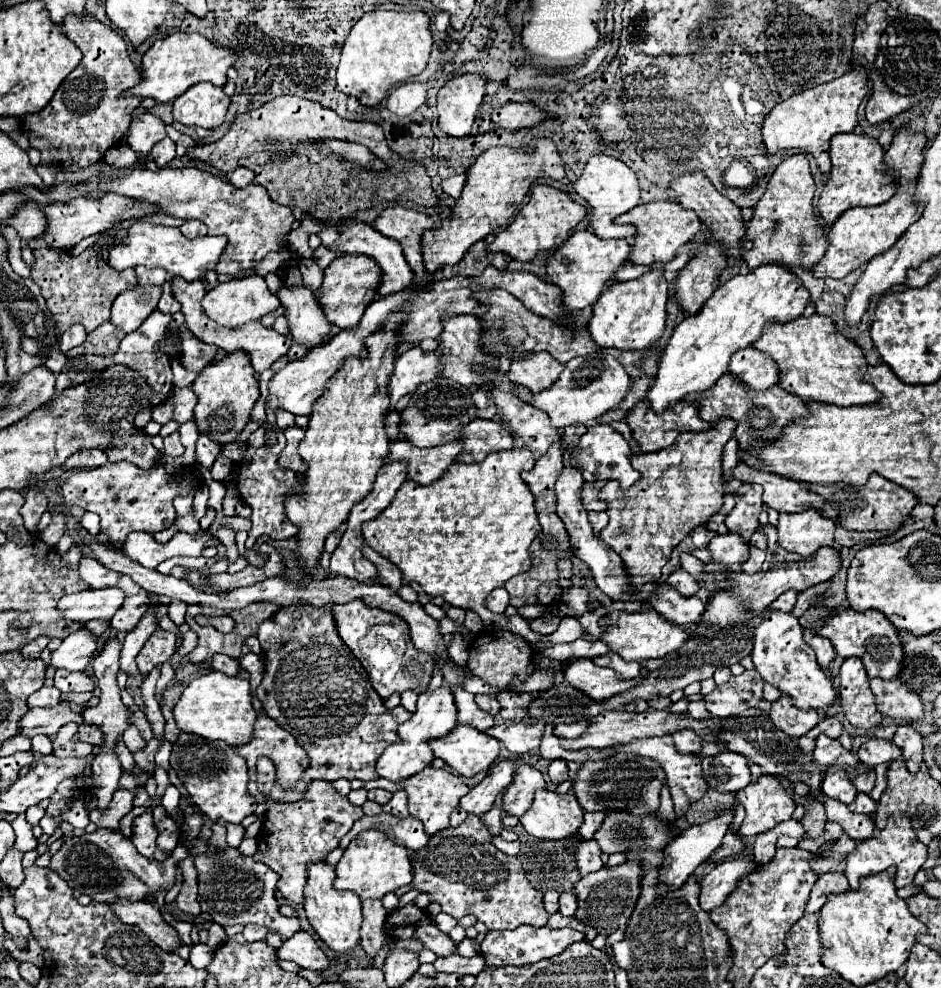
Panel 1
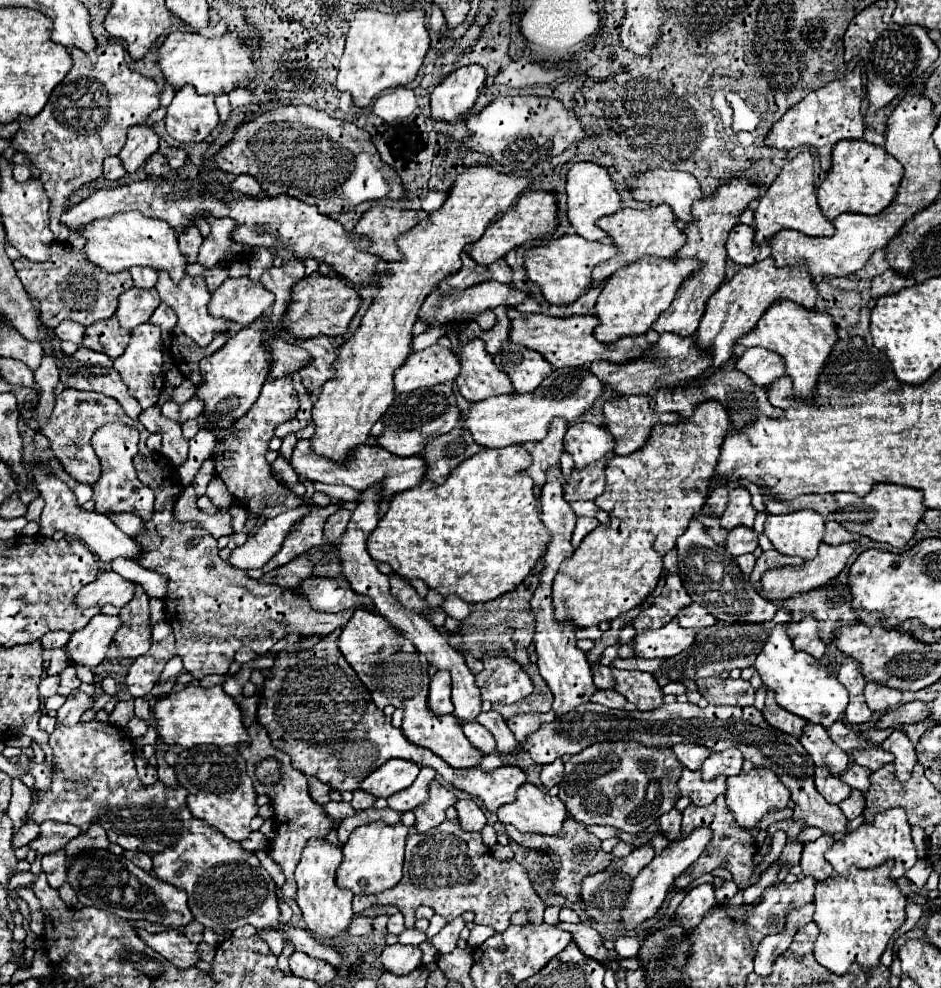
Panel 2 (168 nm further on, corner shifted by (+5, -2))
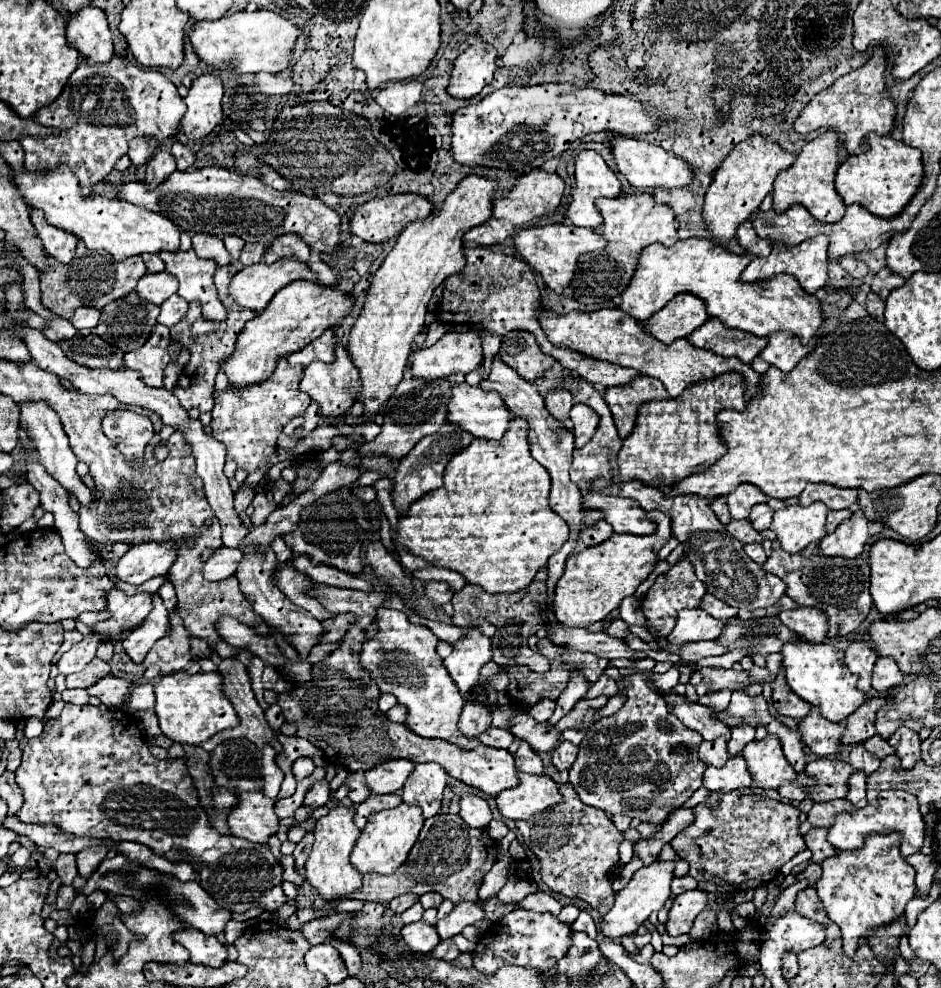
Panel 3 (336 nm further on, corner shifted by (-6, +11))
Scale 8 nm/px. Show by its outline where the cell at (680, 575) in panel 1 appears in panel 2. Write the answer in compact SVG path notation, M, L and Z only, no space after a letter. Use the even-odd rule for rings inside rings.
M670 573L670 575L666 575L666 585L664 585L662 593L654 599L654 605L648 607L646 611L638 613L638 617L634 619L634 629L644 631L644 629L662 627L664 623L672 621L680 613L680 609L688 607L690 603L692 603L692 599L684 591L680 577L676 573Z

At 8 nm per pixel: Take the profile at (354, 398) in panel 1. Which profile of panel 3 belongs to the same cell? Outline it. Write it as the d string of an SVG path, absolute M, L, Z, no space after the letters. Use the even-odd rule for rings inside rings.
M469 174L445 198L441 210L425 220L411 222L399 234L393 250L383 260L371 280L367 302L351 328L347 352L361 374L361 392L357 402L363 404L363 420L373 420L385 406L395 386L403 380L413 350L415 336L425 328L427 304L433 290L451 274L463 270L463 234L475 226L489 222L493 214L493 196L499 192L499 182Z

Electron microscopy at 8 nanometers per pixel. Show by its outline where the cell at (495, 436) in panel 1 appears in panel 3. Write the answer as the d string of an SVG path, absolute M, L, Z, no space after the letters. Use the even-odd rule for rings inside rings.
M447 422L445 426L441 426L441 430L433 436L425 436L405 458L401 458L395 478L393 478L393 502L399 514L403 514L411 500L421 498L425 492L433 490L433 488L441 488L443 486L443 472L445 466L449 464L449 460L463 448L467 448L471 442L475 440L475 436L451 422Z

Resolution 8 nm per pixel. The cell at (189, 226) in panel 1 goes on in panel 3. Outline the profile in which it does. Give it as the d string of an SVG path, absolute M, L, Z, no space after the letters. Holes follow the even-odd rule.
M195 234L193 236L193 250L195 250L195 254L199 254L199 258L211 258L219 266L231 264L231 256L229 256L223 240L213 234Z

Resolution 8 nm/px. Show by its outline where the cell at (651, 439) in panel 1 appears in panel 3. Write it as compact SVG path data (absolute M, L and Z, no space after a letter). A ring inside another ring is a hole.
M639 376L635 382L625 386L613 386L605 392L605 402L611 408L617 432L621 438L627 438L635 430L635 418L639 408L651 400L663 400L669 395L663 384L651 376Z

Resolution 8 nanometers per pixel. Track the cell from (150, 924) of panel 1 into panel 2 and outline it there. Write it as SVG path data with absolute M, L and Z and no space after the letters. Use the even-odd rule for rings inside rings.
M138 929L138 935L140 935L140 939L144 939L144 943L148 943L148 947L158 951L162 957L166 957L178 969L194 967L200 961L198 945L190 943L188 937L178 929L168 929L168 931L156 933L156 935L152 935L144 929Z

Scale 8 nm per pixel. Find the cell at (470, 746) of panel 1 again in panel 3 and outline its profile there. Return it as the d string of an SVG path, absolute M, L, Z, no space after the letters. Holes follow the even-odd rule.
M379 608L373 624L377 626L377 634L363 640L359 658L371 678L377 682L379 690L393 694L399 704L407 706L405 724L423 738L441 738L463 750L473 750L479 746L477 738L467 738L457 728L465 702L435 652L439 638L427 626L409 622L407 614L401 610ZM387 642L393 650L387 650Z

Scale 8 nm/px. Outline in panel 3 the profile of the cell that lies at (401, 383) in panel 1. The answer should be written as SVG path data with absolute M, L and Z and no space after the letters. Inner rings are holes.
M475 330L447 332L433 346L413 350L411 374L415 378L443 378L453 372L471 372L483 360L481 336Z

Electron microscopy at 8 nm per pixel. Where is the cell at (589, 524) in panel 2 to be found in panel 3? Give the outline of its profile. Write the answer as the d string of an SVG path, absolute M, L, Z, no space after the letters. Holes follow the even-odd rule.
M597 520L591 526L583 524L583 528L581 528L581 540L587 546L595 546L595 544L607 540L611 536L611 532L613 532L613 528L605 520Z

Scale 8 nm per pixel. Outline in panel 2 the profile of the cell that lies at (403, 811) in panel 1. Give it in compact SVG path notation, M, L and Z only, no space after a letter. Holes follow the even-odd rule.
M422 767L410 787L387 798L388 807L402 813L422 807L422 803L428 799L428 785L434 777L436 771L432 767Z

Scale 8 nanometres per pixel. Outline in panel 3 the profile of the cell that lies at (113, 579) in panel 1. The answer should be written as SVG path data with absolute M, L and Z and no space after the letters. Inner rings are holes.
M153 594L151 614L137 628L133 628L123 640L125 652L131 656L133 662L139 664L145 658L145 654L155 646L155 642L167 634L167 628L169 628L169 612L163 606L161 596Z

